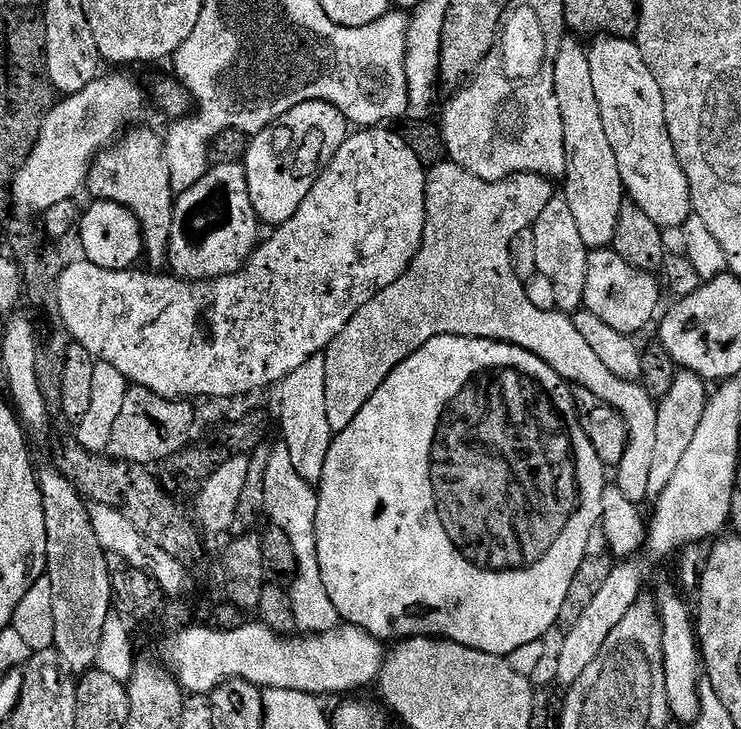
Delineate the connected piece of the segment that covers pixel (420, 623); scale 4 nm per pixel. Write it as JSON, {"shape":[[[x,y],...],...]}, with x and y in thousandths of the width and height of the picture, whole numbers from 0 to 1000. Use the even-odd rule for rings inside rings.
{"shape":[[[592,461],[570,480],[553,486],[548,497],[543,497],[510,529],[505,546],[489,557],[489,564],[483,567],[483,573],[467,584],[467,590],[452,594],[445,612],[445,623],[440,623],[440,639],[435,643],[435,656],[429,665],[429,705],[426,706],[426,737],[429,738],[429,776],[435,776],[435,798],[440,798],[440,815],[445,815],[445,826],[451,826],[451,837],[456,837],[460,852],[466,857],[486,861],[507,874],[514,881],[538,881],[551,877],[553,872],[587,872],[601,878],[611,878],[623,886],[634,886],[640,892],[650,892],[656,897],[667,897],[684,903],[699,886],[710,886],[710,881],[734,878],[738,867],[745,860],[752,860],[758,837],[758,826],[764,820],[764,813],[769,811],[769,798],[775,798],[775,787],[780,787],[780,776],[785,776],[789,763],[795,761],[794,745],[799,741],[799,728],[806,728],[810,717],[810,701],[812,700],[812,680],[818,665],[818,643],[814,634],[807,628],[796,601],[791,601],[791,590],[780,579],[780,568],[775,562],[775,546],[772,532],[767,523],[758,520],[746,505],[737,502],[731,491],[715,486],[692,472],[679,472],[676,466],[646,466],[638,461]]]}

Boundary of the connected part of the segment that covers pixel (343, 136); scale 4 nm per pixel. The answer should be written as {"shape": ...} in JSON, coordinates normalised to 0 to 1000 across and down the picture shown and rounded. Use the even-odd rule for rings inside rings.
{"shape":[[[433,137],[408,140],[408,145],[397,145],[397,151],[381,156],[381,162],[371,165],[364,174],[344,182],[327,224],[337,277],[350,306],[377,310],[390,302],[471,185],[468,162],[452,145]]]}

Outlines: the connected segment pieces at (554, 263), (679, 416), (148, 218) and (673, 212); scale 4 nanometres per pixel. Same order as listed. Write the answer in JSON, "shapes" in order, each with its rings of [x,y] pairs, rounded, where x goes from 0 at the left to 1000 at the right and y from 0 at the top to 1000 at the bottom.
{"shapes":[[[[748,269],[718,310],[723,333],[723,372],[746,390],[752,427],[775,431],[787,421],[795,342],[785,329],[779,305],[758,269]]],[[[918,508],[912,512],[904,538],[888,549],[885,556],[888,586],[885,586],[877,663],[873,667],[876,682],[891,680],[893,672],[899,672],[900,664],[904,663],[904,656],[910,656],[911,647],[915,646],[915,638],[920,635],[920,628],[926,624],[926,616],[930,615],[931,605],[935,604],[937,594],[942,591],[942,583],[947,579],[947,568],[955,556],[957,542],[957,528],[946,521],[939,512]]],[[[184,173],[169,180],[155,196],[130,213],[119,236],[116,263],[130,274],[147,274],[184,295],[194,324],[198,366],[216,370],[228,361],[235,265],[229,228],[221,210],[223,188],[194,174]]],[[[810,52],[800,60],[804,62],[794,66],[794,78],[802,129],[807,133],[807,151],[812,151],[812,173],[818,173],[818,189],[823,189],[823,200],[829,200],[829,217],[834,217],[834,233],[839,239],[846,273],[861,281],[893,316],[920,313],[930,296],[935,295],[934,273],[926,239],[910,206],[910,195],[904,195],[904,184],[899,178],[893,123],[888,123],[888,112],[883,112],[877,91],[872,91],[862,63],[853,55]]]]}

